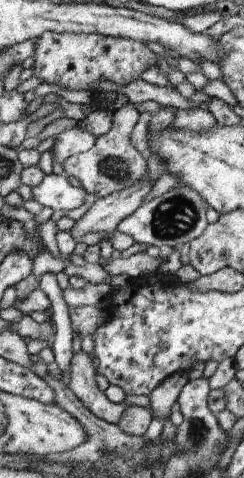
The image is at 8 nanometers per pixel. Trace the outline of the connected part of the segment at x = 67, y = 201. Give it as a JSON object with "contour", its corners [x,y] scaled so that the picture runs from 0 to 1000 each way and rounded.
{"contour":[[[238,356],[213,364],[189,364],[176,381],[127,397],[139,418],[209,439],[246,437],[246,441],[328,433],[352,421],[357,406],[336,389],[291,387],[275,368]]]}

